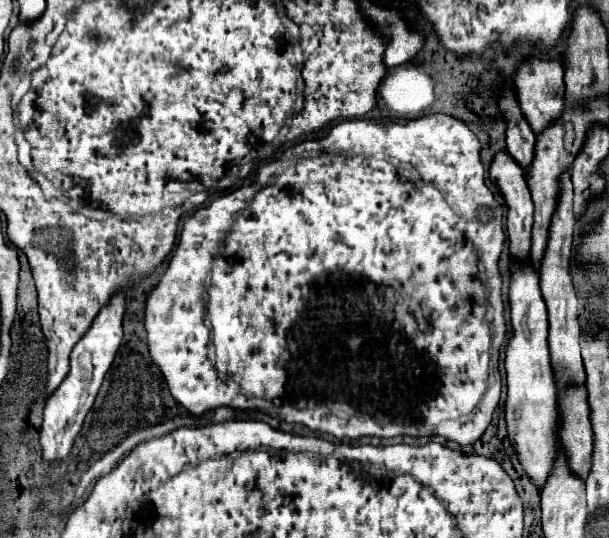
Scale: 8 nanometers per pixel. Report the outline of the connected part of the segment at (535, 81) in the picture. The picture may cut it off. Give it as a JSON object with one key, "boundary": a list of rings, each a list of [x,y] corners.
{"boundary":[[[534,58],[530,64],[522,64],[522,68],[516,74],[516,90],[518,90],[518,100],[522,106],[522,114],[526,114],[526,120],[530,122],[530,128],[534,134],[546,126],[546,122],[554,122],[558,114],[564,110],[564,70],[556,60],[546,60],[546,58]]]}

